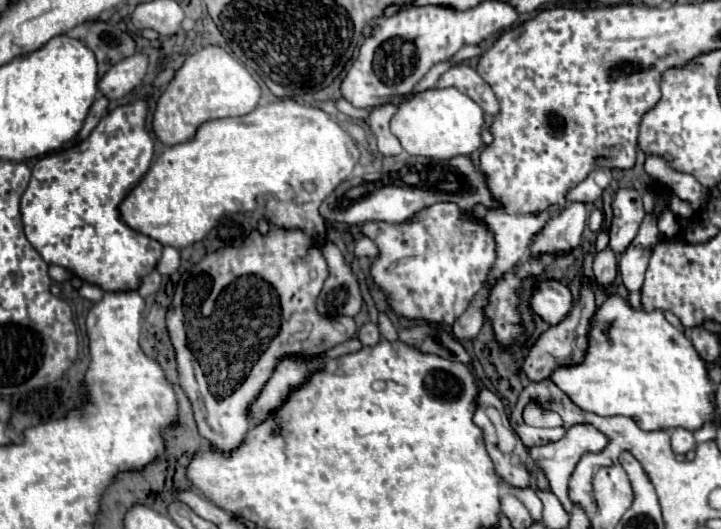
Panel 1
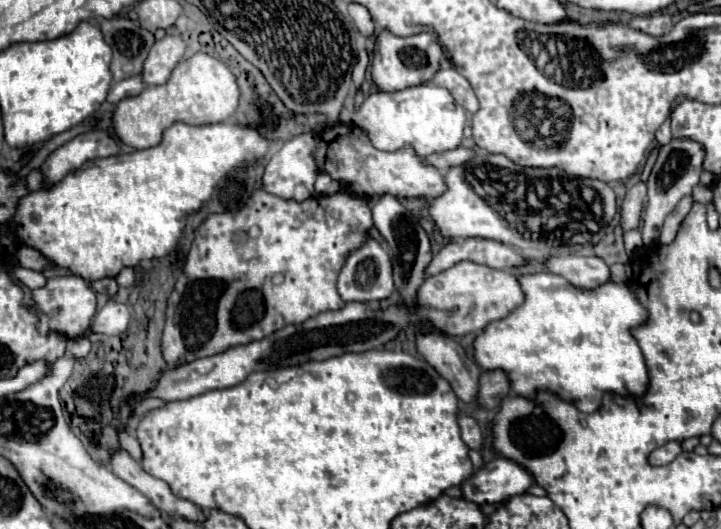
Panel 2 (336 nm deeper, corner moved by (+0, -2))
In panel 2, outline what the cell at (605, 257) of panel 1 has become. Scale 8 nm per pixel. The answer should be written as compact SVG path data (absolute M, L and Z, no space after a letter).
M638 182L624 196L622 210L620 210L620 228L624 228L624 230L636 228L636 224L640 222L644 200L646 200L646 184Z

